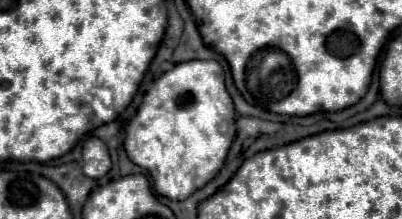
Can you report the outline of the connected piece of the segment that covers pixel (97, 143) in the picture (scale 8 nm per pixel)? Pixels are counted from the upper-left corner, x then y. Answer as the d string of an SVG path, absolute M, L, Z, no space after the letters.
M91 136L83 144L83 174L89 178L103 178L111 170L109 150L103 140Z

